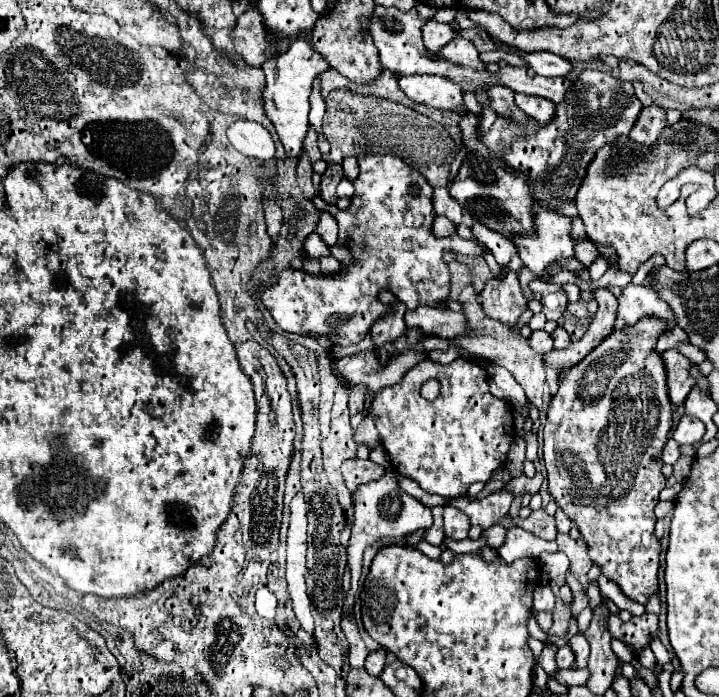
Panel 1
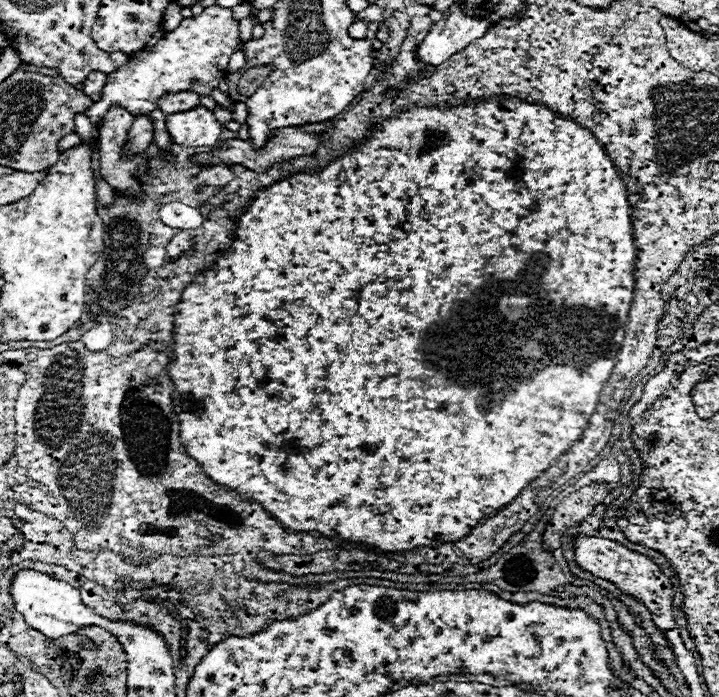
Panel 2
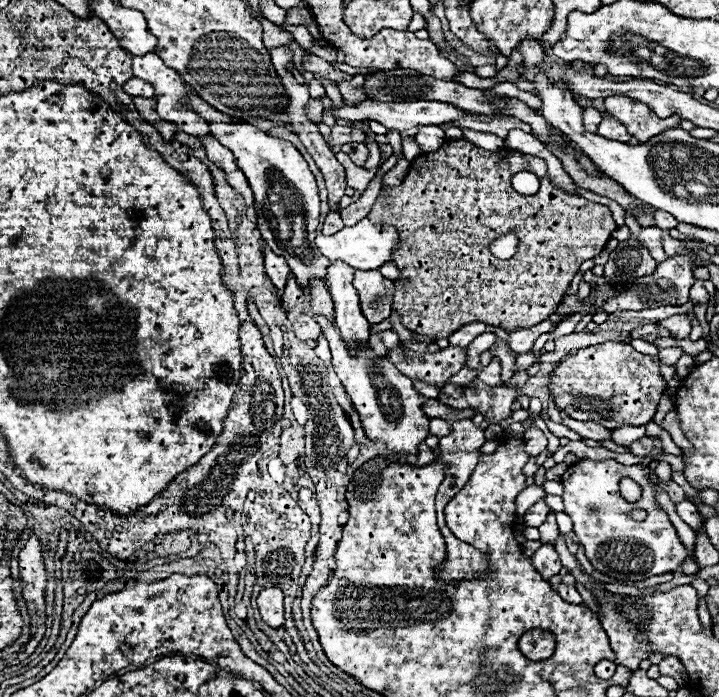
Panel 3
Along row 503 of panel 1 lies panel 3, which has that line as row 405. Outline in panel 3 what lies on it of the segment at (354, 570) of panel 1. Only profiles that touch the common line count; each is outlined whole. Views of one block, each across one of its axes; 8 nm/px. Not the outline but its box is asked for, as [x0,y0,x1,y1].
[318,318,428,454]

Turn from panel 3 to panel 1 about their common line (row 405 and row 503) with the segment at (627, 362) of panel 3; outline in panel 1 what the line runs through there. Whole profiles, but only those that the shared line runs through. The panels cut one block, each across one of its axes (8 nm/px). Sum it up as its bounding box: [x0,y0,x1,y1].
[544,320,672,604]

